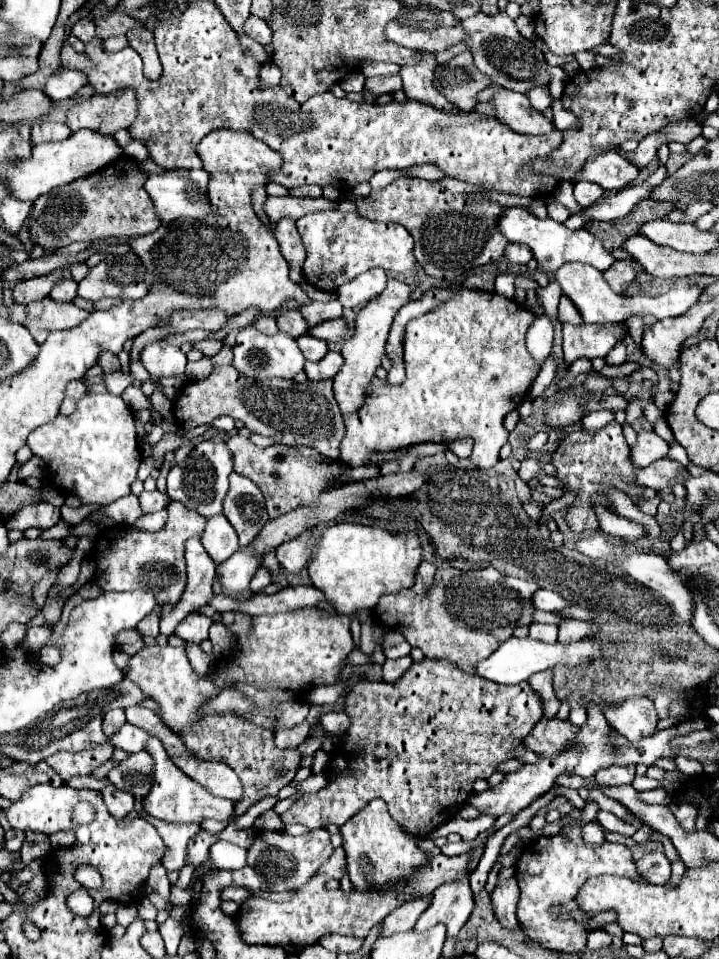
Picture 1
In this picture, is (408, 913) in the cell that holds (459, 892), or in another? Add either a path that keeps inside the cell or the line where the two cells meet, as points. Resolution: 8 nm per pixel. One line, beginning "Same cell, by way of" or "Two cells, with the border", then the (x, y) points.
Two cells, with the border (413, 930), (420, 915), (430, 906), (432, 902), (431, 896)

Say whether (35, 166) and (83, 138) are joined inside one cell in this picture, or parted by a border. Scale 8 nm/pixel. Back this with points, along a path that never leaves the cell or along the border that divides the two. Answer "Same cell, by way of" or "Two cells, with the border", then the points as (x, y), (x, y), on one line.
Same cell, by way of (38, 168)

